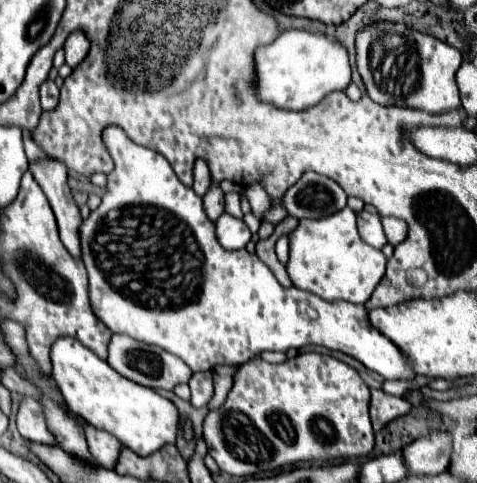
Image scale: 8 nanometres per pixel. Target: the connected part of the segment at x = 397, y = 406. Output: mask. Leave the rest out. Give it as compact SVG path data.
M370 389L370 392L369 414L374 431L380 431L386 423L400 415L406 415L412 409L412 405L402 397L386 395L382 389Z

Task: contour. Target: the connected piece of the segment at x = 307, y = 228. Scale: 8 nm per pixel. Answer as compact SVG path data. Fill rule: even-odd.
M344 207L342 211L338 211L336 215L328 215L324 219L302 219L296 227L294 233L290 233L290 261L286 265L288 275L292 279L292 283L298 289L310 291L326 301L350 301L356 305L364 305L374 287L380 283L380 279L384 277L386 271L386 259L382 255L382 251L366 245L356 229L356 213L350 207Z

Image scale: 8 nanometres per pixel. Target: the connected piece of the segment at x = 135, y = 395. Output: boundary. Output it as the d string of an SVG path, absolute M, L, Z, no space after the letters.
M56 339L50 349L50 361L52 377L58 383L68 409L86 419L90 425L112 433L122 445L136 451L138 455L152 455L162 445L176 441L180 429L178 409L154 389L142 387L116 373L78 339Z

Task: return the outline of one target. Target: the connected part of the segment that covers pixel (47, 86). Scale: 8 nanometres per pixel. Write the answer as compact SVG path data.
M46 81L40 87L40 101L42 101L42 109L44 111L52 111L58 105L58 87L54 81Z

